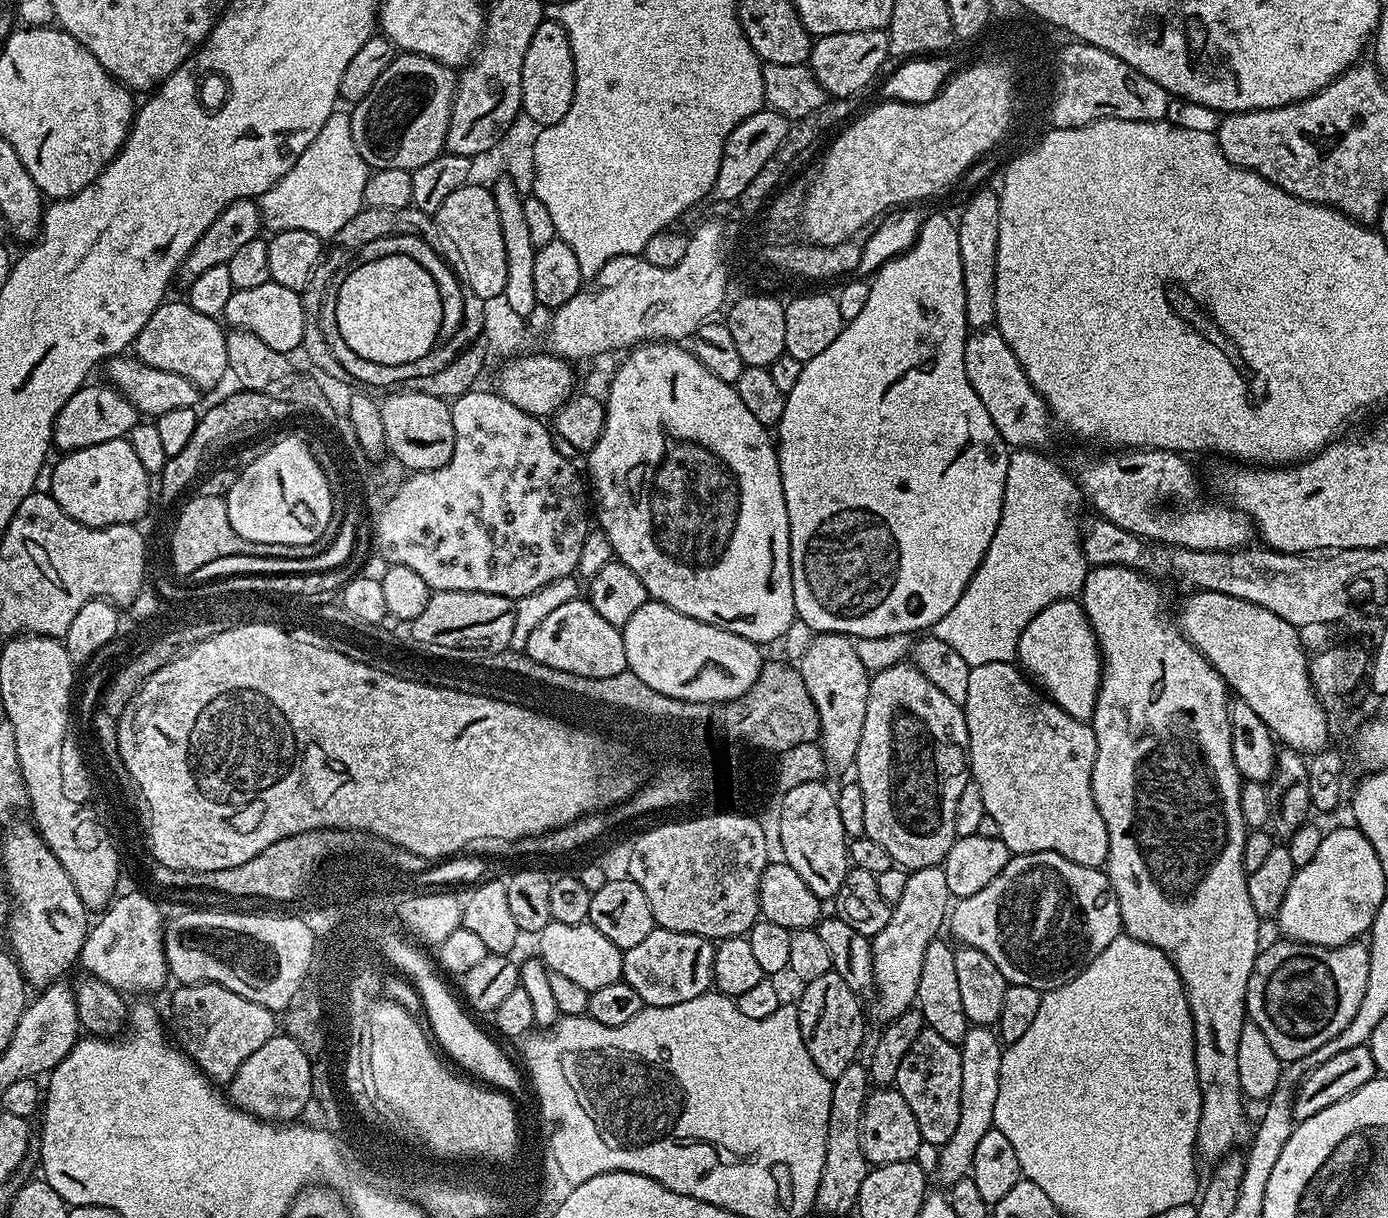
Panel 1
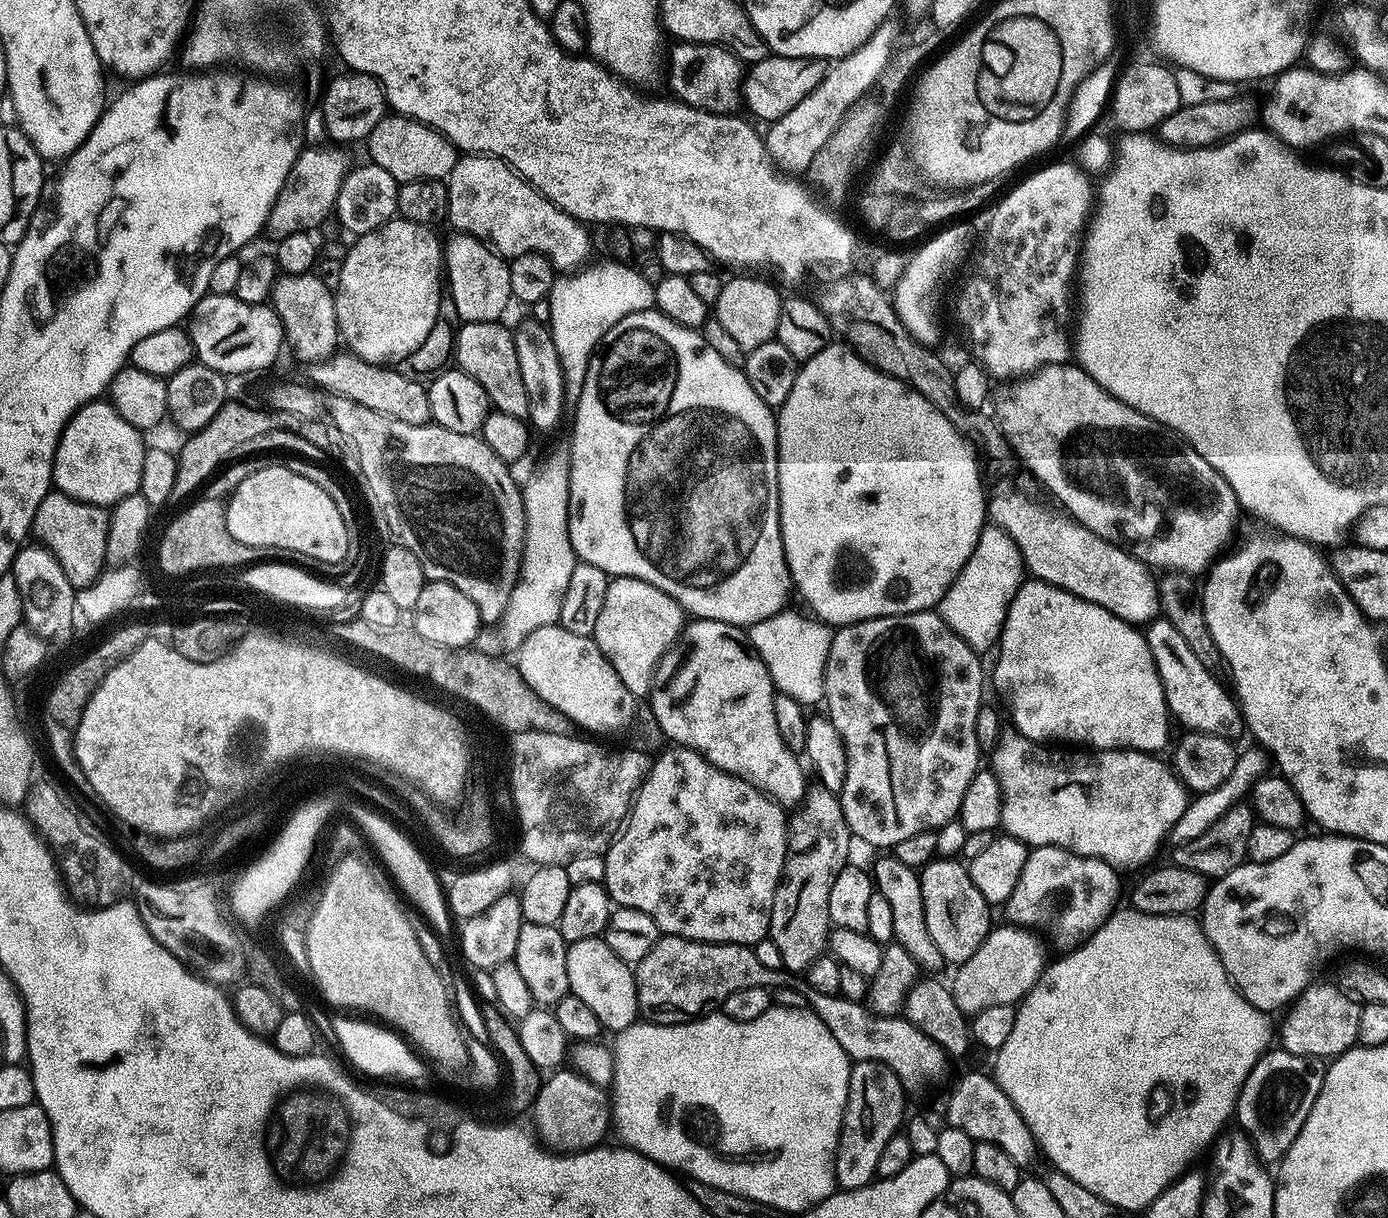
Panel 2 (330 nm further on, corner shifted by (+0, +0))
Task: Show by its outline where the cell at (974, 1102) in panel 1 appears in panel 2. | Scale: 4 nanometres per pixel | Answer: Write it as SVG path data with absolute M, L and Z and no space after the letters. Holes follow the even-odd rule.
M1011 922L993 927L982 946L970 954L964 964L955 969L956 977L950 980L954 1002L965 1014L986 1010L986 1006L1015 1005L1036 986L1046 967L1044 944L1031 928L1021 928Z

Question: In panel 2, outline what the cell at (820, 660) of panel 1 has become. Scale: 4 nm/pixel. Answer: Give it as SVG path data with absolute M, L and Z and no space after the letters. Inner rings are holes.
M819 786L813 787L807 793L806 803L790 820L784 874L776 887L768 927L768 936L774 946L778 946L784 968L793 974L807 973L829 947L832 924L830 890L834 878L838 878L840 871L850 862L848 840L850 833L839 795Z

